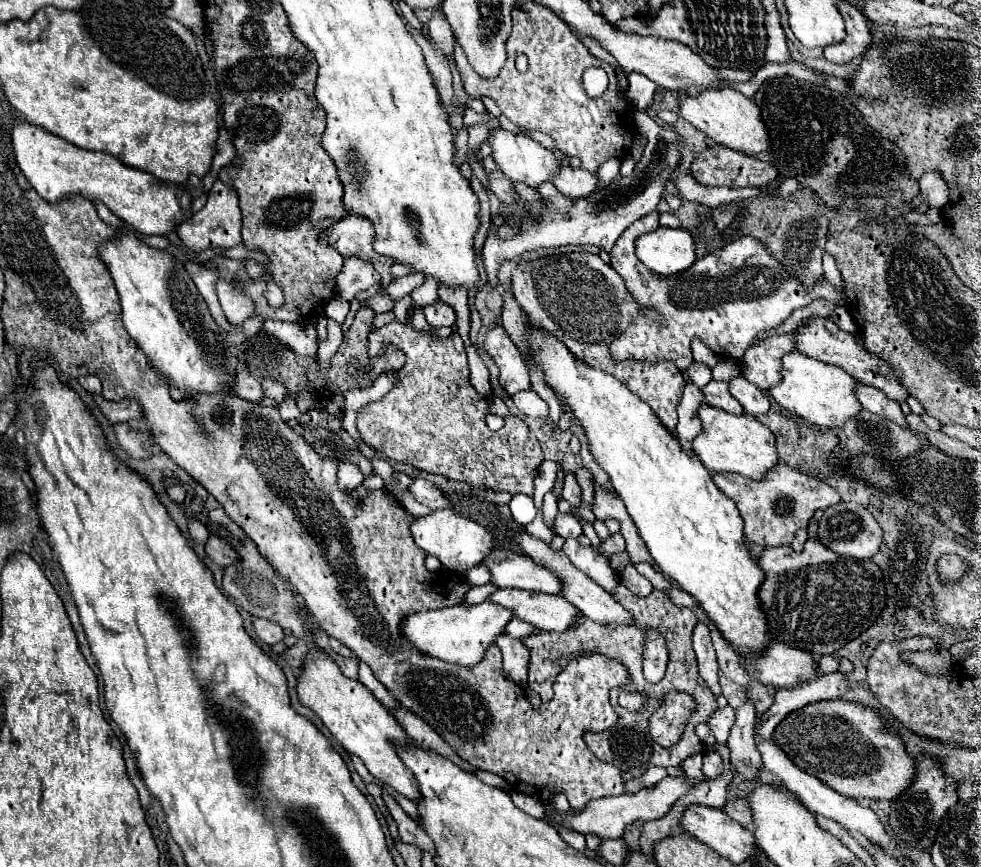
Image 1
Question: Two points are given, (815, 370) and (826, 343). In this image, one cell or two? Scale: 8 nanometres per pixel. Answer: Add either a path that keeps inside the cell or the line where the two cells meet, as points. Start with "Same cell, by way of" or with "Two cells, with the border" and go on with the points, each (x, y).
Two cells, with the border (797, 350), (812, 359), (841, 367), (858, 381)

